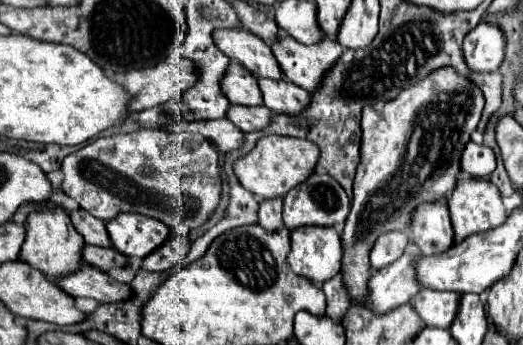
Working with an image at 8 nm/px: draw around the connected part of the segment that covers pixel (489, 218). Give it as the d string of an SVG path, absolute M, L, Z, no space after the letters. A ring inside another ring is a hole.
M475 177L461 179L455 187L455 191L451 193L447 205L449 205L449 213L451 213L453 231L455 231L455 243L461 243L463 239L467 239L473 233L481 233L481 231L499 227L507 219L507 211L501 203L501 193L487 179L475 179Z

